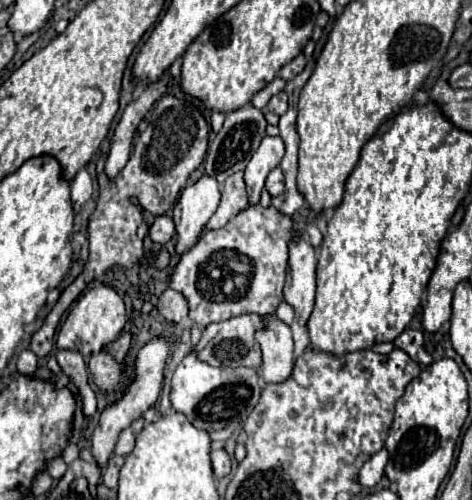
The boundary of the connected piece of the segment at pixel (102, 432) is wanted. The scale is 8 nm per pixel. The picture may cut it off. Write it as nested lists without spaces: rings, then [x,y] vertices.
[[[154,338],[150,340],[136,356],[136,380],[130,384],[128,392],[114,404],[106,406],[100,414],[100,422],[90,438],[92,444],[92,456],[94,462],[102,468],[108,458],[112,456],[116,444],[118,444],[118,436],[122,434],[122,430],[126,430],[134,420],[142,418],[146,414],[148,408],[152,408],[158,400],[160,388],[162,388],[162,372],[164,372],[164,364],[166,364],[166,356],[168,356],[168,344],[164,342],[164,338]]]

